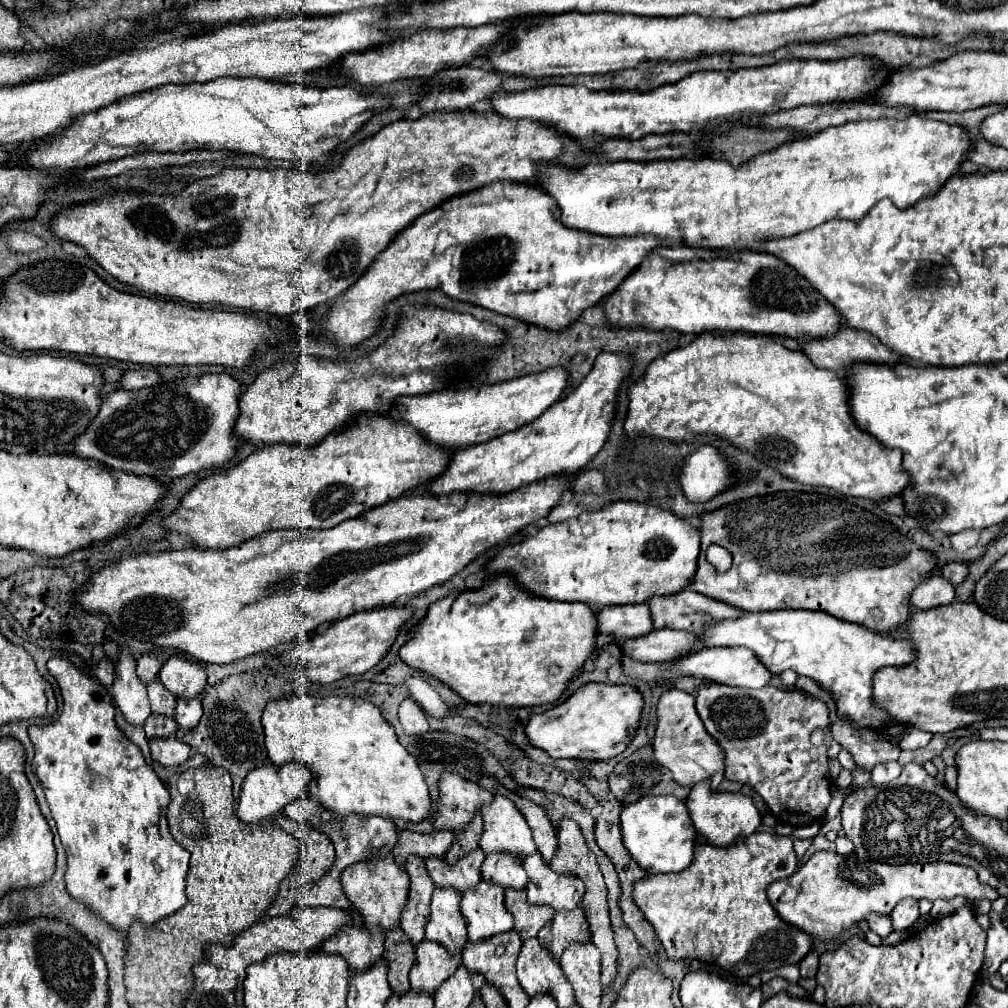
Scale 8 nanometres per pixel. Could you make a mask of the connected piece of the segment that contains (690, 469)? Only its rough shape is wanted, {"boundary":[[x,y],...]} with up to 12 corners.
{"boundary":[[711,446],[685,458],[679,482],[691,502],[733,486],[731,466]]}

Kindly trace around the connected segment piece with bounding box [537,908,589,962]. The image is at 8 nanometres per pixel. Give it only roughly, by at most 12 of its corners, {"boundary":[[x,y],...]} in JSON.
{"boundary":[[583,910],[559,912],[539,944],[559,962],[571,944],[589,942]]}

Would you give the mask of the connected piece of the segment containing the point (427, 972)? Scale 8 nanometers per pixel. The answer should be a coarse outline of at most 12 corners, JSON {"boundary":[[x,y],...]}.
{"boundary":[[423,940],[409,974],[429,996],[459,968],[461,958]]}

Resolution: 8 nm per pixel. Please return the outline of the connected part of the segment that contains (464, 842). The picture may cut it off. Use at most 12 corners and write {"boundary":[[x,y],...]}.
{"boundary":[[477,814],[465,832],[455,834],[447,852],[449,864],[475,852],[483,834],[483,818]]}

